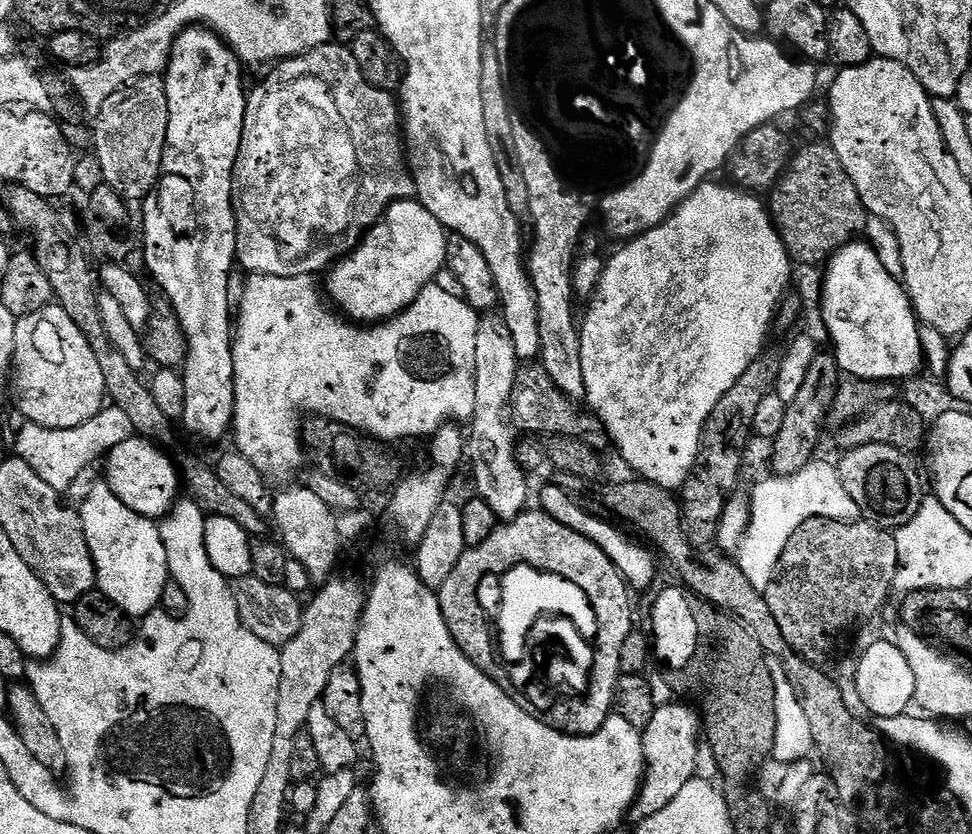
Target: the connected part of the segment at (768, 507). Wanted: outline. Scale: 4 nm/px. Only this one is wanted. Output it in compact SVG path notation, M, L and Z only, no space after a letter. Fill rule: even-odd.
M817 458L811 464L802 466L798 474L793 476L773 475L772 480L764 480L761 484L756 484L750 488L750 499L752 502L752 517L748 523L746 534L742 538L738 549L738 563L746 579L754 586L754 589L764 593L770 586L770 582L776 573L776 564L782 558L782 550L786 550L786 542L810 518L826 518L827 520L858 520L861 519L862 513L858 502L854 502L850 488L840 481L840 476L836 473L836 468L832 464L827 464L823 458Z

